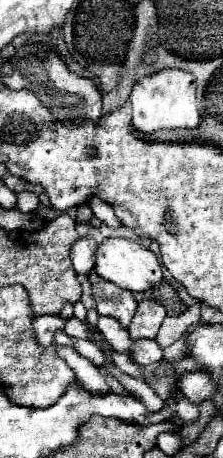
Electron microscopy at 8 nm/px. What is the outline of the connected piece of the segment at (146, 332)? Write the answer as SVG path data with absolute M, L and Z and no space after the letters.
M155 300L139 302L137 314L133 316L131 326L129 326L129 334L133 336L133 340L155 338L155 334L157 334L165 316L167 316L165 308L159 302L155 302Z

